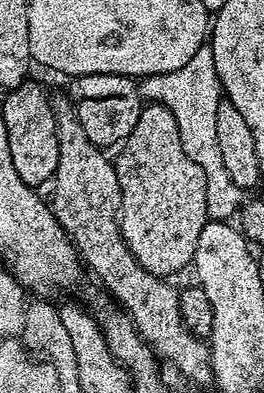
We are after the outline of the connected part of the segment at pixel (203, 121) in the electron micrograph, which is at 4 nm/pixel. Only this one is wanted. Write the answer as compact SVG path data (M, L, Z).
M209 44L202 45L180 71L168 71L160 75L141 78L140 92L147 102L163 105L172 111L176 127L180 131L180 147L192 163L204 171L208 207L206 215L212 221L230 221L244 203L244 190L228 179L224 158L220 155L220 143L216 143L216 111L224 100L222 84L216 75L216 63Z

